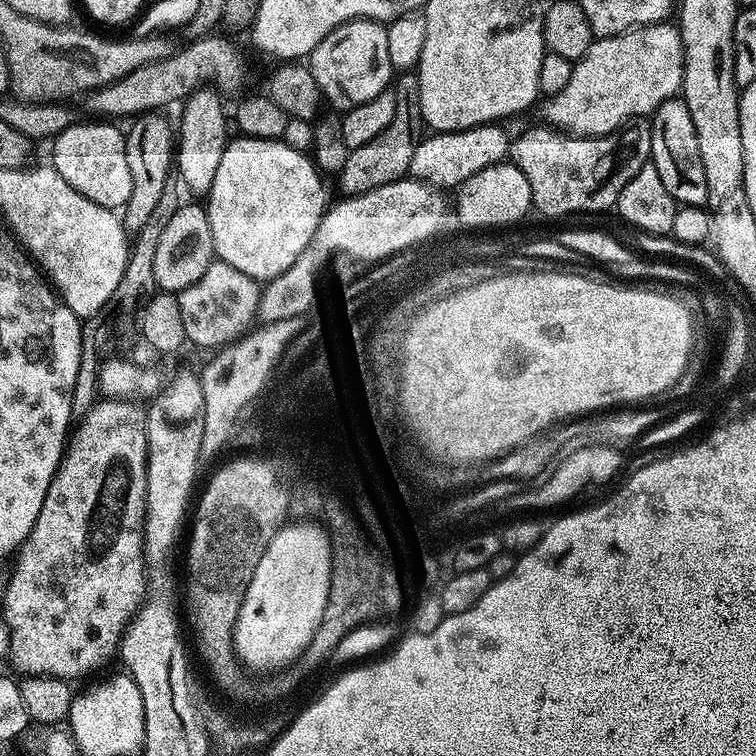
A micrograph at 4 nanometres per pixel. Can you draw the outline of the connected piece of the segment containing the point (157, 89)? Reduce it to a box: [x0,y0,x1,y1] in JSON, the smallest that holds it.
[83,34,244,118]

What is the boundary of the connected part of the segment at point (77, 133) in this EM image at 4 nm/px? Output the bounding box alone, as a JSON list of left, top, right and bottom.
[51,122,130,209]

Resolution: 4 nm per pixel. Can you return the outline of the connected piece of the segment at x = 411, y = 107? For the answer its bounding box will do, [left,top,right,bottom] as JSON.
[338,70,426,197]

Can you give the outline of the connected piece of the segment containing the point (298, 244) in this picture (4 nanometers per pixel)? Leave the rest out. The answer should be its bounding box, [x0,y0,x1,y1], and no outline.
[206,136,326,282]

